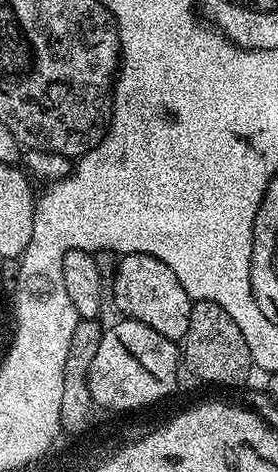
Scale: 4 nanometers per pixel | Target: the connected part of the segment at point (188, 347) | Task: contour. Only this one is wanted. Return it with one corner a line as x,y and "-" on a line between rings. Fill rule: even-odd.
197,301
191,306
189,315
189,331
185,331
181,342
181,361
187,369
199,381
208,381
211,385
239,385
250,373
253,373
249,346
245,344
245,335
241,335
237,323
229,319
229,314
217,307
212,301

